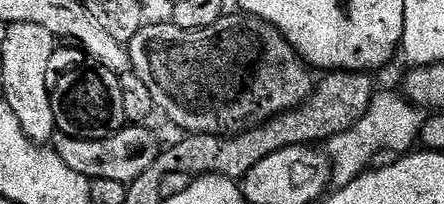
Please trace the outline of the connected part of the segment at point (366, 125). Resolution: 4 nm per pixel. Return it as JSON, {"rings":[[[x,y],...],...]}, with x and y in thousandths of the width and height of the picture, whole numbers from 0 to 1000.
{"rings":[[[854,446],[815,578],[784,642],[732,691],[730,740],[743,775],[755,907],[788,902],[845,799],[860,740],[914,755],[944,701],[962,554],[912,466]]]}

